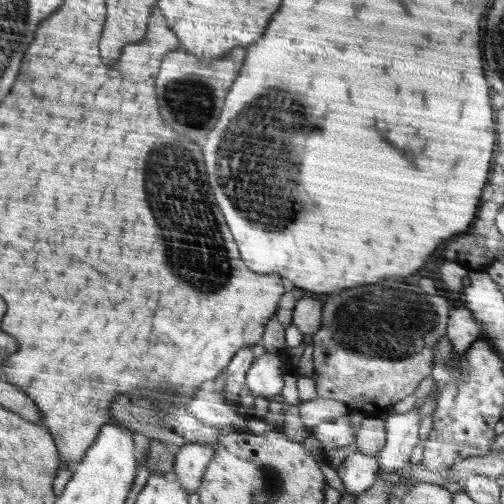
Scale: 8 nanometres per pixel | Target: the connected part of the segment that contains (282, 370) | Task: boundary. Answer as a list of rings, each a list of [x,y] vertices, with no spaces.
[[[268,354],[254,359],[246,371],[245,386],[250,394],[257,396],[274,396],[282,392],[284,376],[288,374],[288,364],[282,362],[280,354]]]

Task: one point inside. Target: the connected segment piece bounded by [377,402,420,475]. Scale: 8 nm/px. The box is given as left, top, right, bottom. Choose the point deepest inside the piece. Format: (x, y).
(402, 436)

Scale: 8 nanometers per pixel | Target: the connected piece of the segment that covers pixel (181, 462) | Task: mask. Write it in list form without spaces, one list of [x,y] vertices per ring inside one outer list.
[[[189,442],[178,448],[172,472],[182,481],[188,494],[194,494],[201,487],[203,476],[216,455],[216,444]]]

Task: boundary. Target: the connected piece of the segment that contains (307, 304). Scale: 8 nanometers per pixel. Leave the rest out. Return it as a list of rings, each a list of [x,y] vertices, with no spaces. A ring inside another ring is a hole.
[[[304,296],[297,300],[293,308],[293,326],[298,328],[303,336],[313,336],[321,327],[324,296]]]

